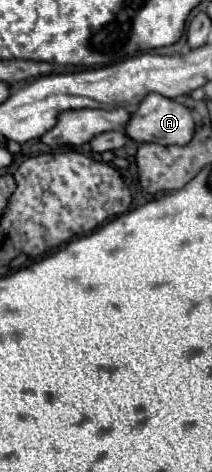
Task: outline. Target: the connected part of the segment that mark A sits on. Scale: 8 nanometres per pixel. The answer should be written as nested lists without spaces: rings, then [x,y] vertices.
[[[148,94],[142,102],[140,108],[132,114],[132,120],[126,124],[126,134],[136,140],[136,142],[156,142],[162,146],[184,146],[192,140],[196,132],[196,122],[192,118],[192,112],[188,106],[182,102],[176,102],[172,98],[160,96],[160,94]]]

